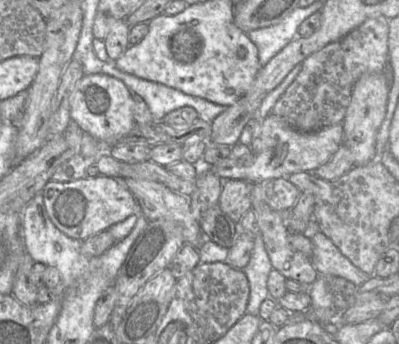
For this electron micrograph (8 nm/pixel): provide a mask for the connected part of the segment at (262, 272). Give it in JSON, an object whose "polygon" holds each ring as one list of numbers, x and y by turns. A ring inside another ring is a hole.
{"polygon":[[259,232,251,252,249,263,242,269,249,283,250,293,246,313,259,315,261,303,269,298,267,279,273,269]]}

